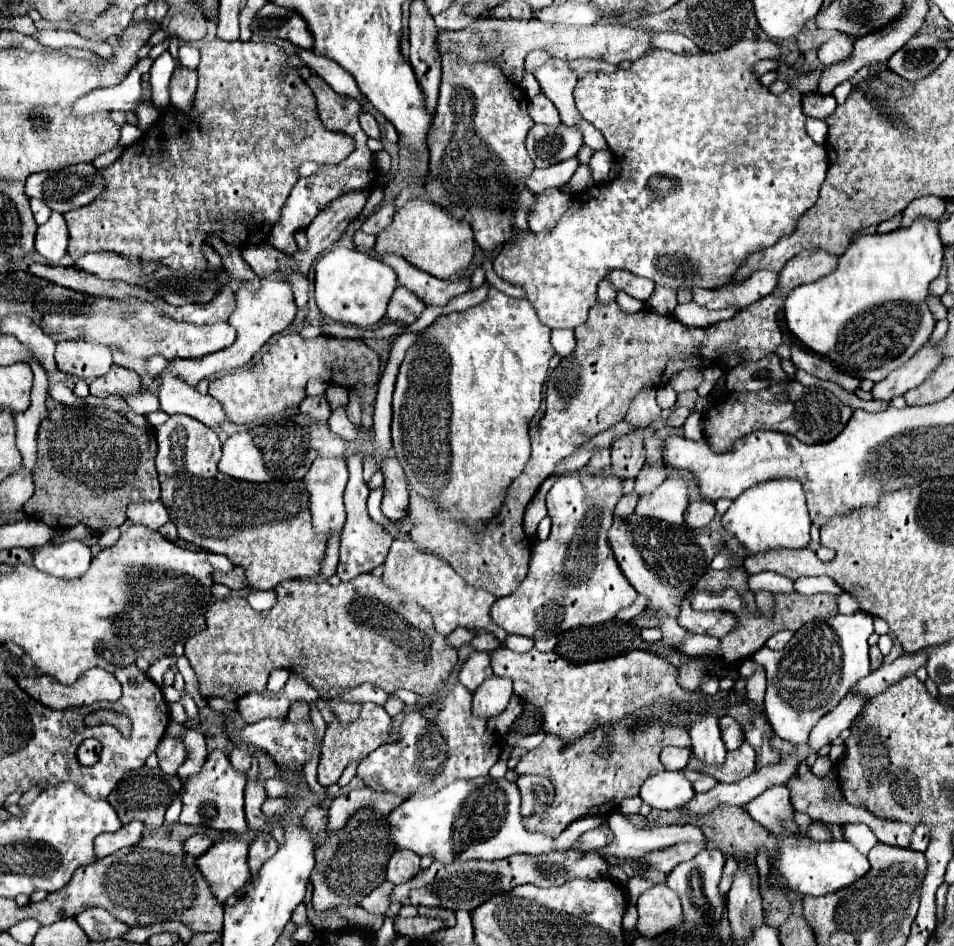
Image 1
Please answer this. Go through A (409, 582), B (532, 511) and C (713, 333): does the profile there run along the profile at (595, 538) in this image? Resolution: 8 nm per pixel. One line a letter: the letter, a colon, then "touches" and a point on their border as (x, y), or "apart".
A: touches (494, 621)
B: touches (546, 495)
C: touches (524, 577)

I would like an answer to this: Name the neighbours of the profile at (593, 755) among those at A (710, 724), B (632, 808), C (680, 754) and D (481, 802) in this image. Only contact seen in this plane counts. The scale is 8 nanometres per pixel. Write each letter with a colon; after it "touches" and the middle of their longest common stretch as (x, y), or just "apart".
A: touches (690, 737)
B: touches (626, 798)
C: touches (675, 745)
D: touches (536, 831)

